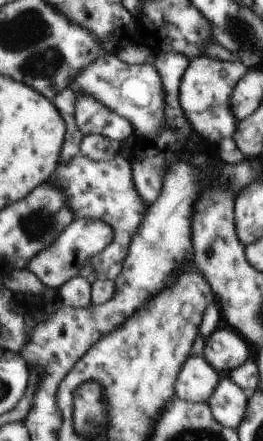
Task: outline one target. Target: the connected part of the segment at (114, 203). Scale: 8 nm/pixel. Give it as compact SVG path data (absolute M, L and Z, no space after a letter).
M80 153L68 164L58 164L51 177L50 181L65 191L69 208L75 217L104 220L114 229L112 243L95 258L90 258L81 271L81 275L91 284L96 279L114 281L122 271L122 261L128 255L130 239L134 237L147 213L146 202L140 197L133 180L130 157L119 153L114 159L98 161Z

